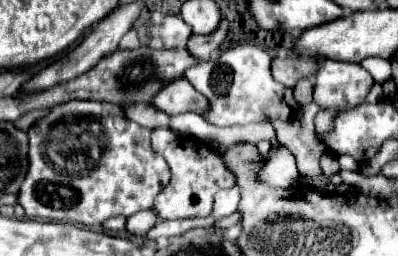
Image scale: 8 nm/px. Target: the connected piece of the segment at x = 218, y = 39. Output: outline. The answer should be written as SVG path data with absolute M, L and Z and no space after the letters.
M223 18L223 20L219 22L217 28L219 28L219 30L215 30L213 34L205 34L205 36L201 36L201 34L193 34L193 36L189 38L187 48L189 48L191 54L195 54L195 58L199 58L199 60L207 60L209 54L211 54L213 50L219 48L219 44L227 38L227 32L229 32L229 20Z

